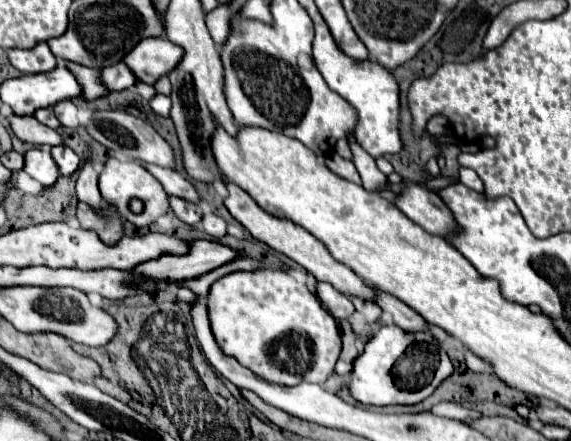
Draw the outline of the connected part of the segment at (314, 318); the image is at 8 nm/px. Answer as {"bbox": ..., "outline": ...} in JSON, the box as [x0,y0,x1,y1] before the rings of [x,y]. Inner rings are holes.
{"bbox":[207,268,341,386],"outline":[[[257,268],[255,272],[231,272],[211,286],[207,306],[211,330],[223,352],[235,356],[245,368],[269,382],[281,386],[295,386],[301,382],[323,384],[327,374],[335,368],[341,352],[341,332],[337,320],[319,304],[319,298],[311,294],[303,282],[295,280],[285,270]]]}

